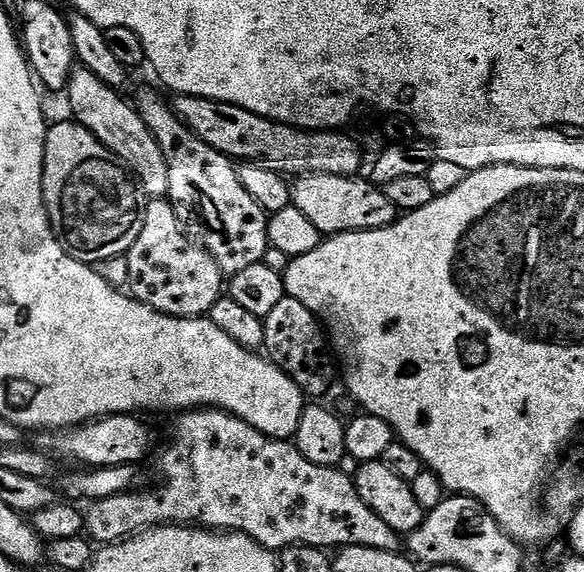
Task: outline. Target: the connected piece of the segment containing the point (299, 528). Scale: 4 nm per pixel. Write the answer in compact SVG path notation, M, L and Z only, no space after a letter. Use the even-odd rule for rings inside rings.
M198 409L182 414L181 419L173 427L173 436L169 439L169 444L160 451L156 456L157 471L161 474L161 484L153 487L150 491L141 491L142 489L134 489L123 495L115 497L107 497L100 503L94 503L88 509L85 515L85 526L87 535L94 544L108 545L110 543L122 543L124 539L132 539L135 535L140 535L143 531L151 531L155 527L164 527L166 525L188 525L194 529L208 529L214 533L236 533L238 535L246 535L255 540L261 547L274 553L280 553L286 547L320 547L322 549L340 549L342 547L366 547L367 549L383 549L384 551L398 550L399 536L389 526L379 518L364 503L357 492L356 482L352 478L344 476L335 467L320 467L311 461L307 461L307 457L303 457L303 453L292 442L283 439L272 439L263 433L259 433L259 429L255 429L251 425L247 425L247 421L243 421L239 417L229 414L227 411L218 411L216 409Z

